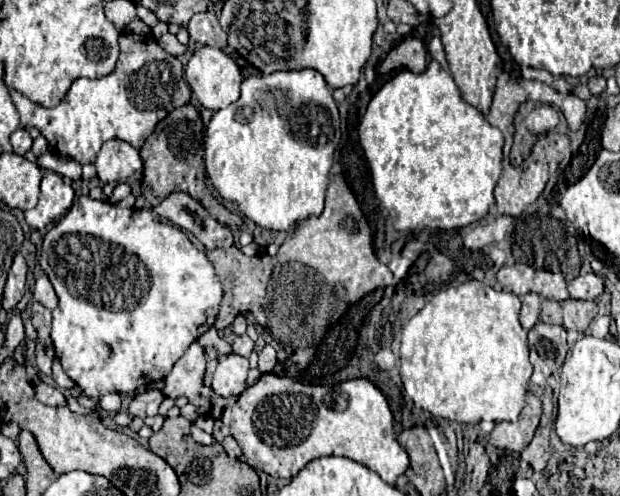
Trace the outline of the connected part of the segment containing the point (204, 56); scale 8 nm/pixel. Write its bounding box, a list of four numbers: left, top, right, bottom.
[184,46,242,110]

